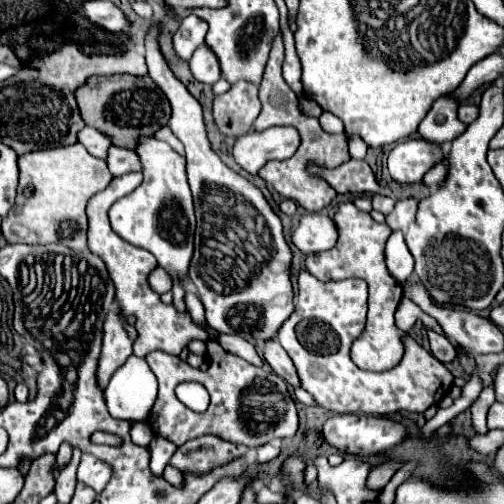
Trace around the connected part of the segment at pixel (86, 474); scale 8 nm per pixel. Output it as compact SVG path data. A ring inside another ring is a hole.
M82 455L82 461L78 465L78 481L90 485L96 493L102 493L110 481L110 475L112 469L102 459L96 459L94 455Z

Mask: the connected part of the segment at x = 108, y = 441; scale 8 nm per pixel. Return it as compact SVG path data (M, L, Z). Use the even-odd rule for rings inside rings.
M96 431L92 435L92 443L104 443L104 445L122 445L122 439L118 435L112 435L112 433L106 433L106 431Z

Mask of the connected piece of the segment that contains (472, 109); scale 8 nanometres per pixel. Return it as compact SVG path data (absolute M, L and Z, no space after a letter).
M462 103L460 107L458 107L458 117L460 117L460 121L462 123L472 123L476 117L478 117L478 107L476 105L466 105L466 103Z

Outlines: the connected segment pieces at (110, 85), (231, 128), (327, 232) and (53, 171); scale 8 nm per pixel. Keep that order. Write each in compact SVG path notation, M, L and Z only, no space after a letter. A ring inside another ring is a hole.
M112 75L112 77L90 77L84 87L76 91L76 101L86 125L106 133L114 145L136 149L142 135L152 137L160 127L168 125L170 103L150 75Z
M248 81L234 83L226 93L214 99L214 121L224 135L230 137L246 135L252 129L252 123L256 121L258 115L260 115L260 99L258 99L258 87L254 83Z
M308 213L292 231L292 241L302 253L320 253L336 245L338 231L334 219L324 213Z
M76 143L70 147L34 151L18 159L20 185L12 211L2 219L2 235L8 243L62 243L72 249L88 249L86 203L92 195L104 191L112 181L112 173L104 159L88 155L86 147Z

